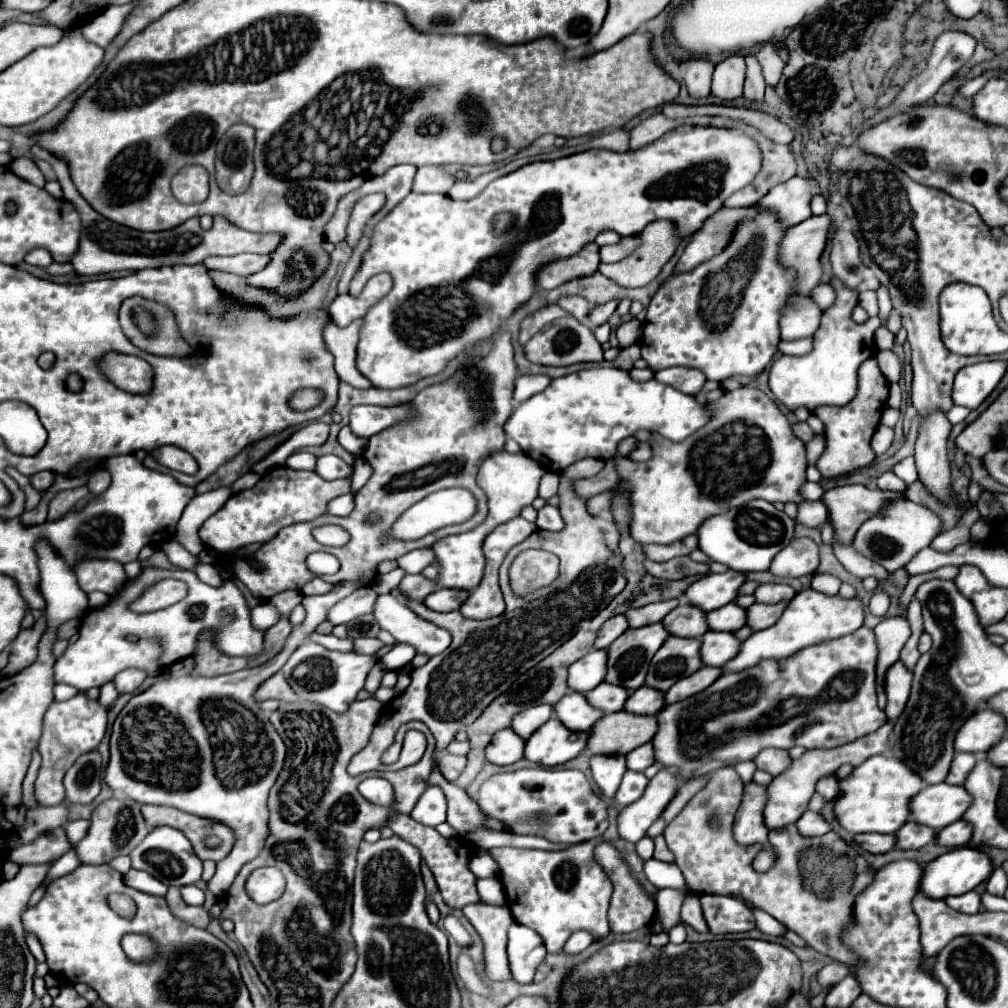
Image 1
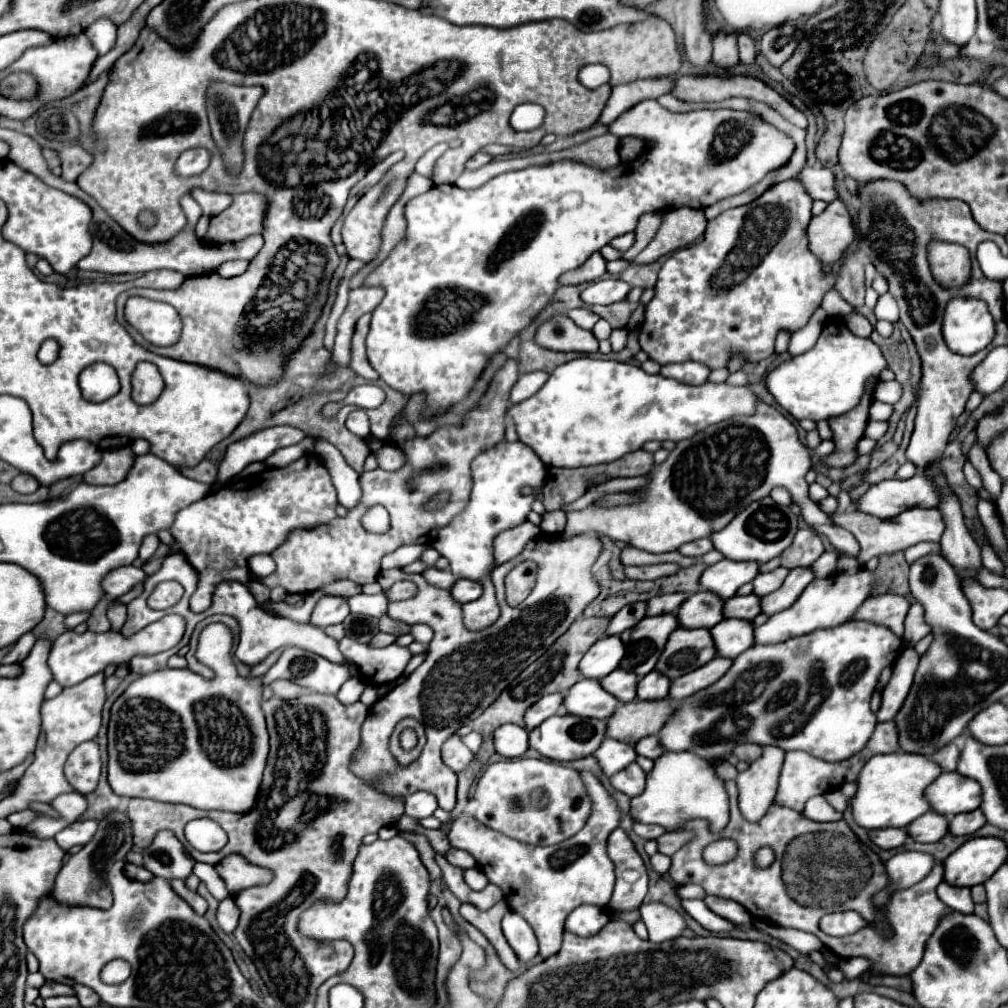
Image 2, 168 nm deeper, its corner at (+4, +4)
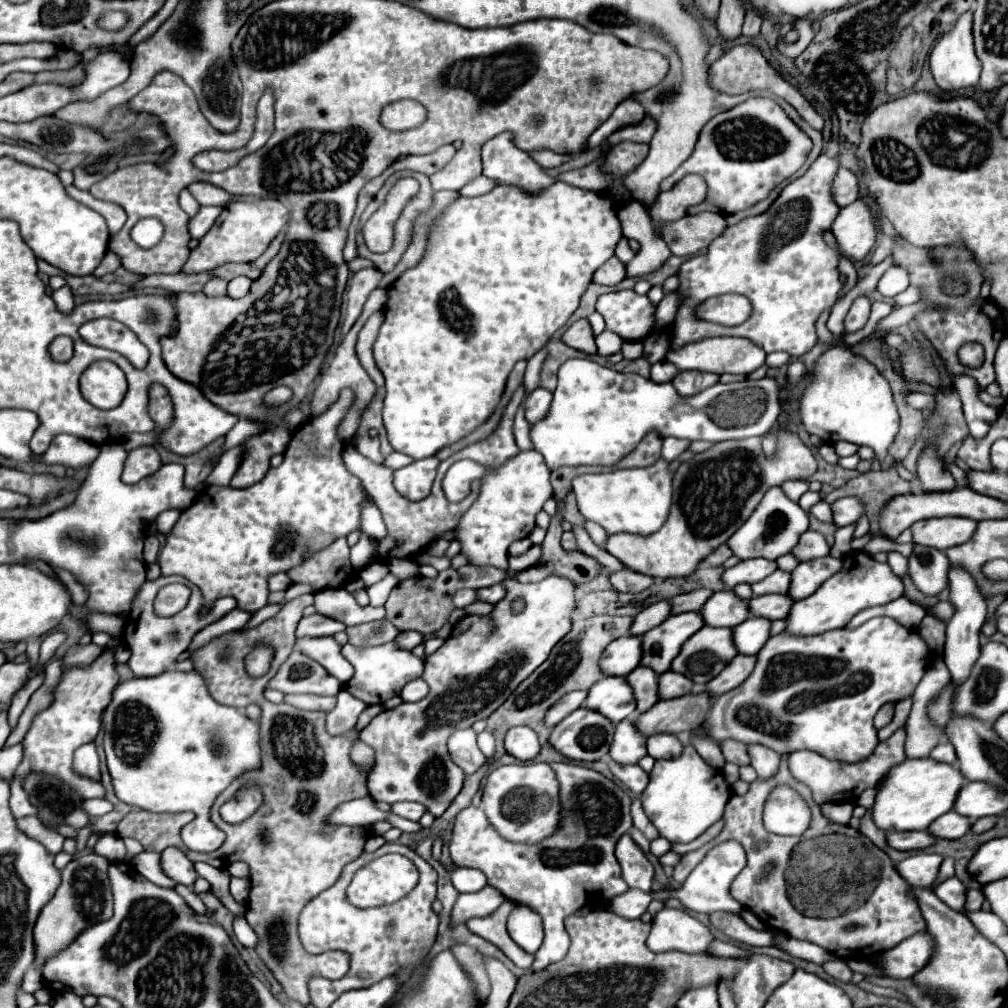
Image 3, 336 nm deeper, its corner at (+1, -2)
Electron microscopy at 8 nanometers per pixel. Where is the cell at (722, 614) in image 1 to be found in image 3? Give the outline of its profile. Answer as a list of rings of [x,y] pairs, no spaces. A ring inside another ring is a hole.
[[[766,594],[766,596],[754,596],[750,600],[750,612],[754,616],[764,616],[770,620],[786,618],[790,614],[794,600],[790,594]]]

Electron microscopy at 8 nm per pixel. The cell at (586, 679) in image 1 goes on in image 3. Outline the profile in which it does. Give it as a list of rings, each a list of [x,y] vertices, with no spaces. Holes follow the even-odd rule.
[[[624,636],[614,640],[600,660],[600,668],[604,674],[612,676],[628,676],[642,658],[642,638],[640,636]]]

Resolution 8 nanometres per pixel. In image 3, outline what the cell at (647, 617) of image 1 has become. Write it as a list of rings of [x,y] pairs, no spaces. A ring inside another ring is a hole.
[[[700,588],[700,590],[692,590],[692,592],[686,592],[686,594],[680,594],[680,596],[672,598],[672,614],[700,610],[702,604],[706,604],[706,600],[712,594],[714,594],[714,590],[710,590],[710,588]]]

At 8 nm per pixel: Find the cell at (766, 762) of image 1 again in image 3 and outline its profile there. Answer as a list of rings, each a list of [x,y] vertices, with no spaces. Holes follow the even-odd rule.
[[[724,740],[724,742],[720,744],[720,748],[722,748],[722,756],[726,758],[726,762],[734,762],[734,764],[738,764],[738,766],[750,764],[748,752],[746,752],[746,744],[736,742],[736,740]]]

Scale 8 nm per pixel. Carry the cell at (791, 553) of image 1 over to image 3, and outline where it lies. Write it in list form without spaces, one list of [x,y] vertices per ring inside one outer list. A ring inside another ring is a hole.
[[[808,530],[800,536],[800,542],[794,546],[792,554],[798,560],[812,560],[812,558],[820,558],[830,554],[830,546],[826,544],[826,538],[820,532]]]

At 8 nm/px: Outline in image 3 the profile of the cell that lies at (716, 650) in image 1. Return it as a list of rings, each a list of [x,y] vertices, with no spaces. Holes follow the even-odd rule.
[[[748,616],[742,624],[738,624],[734,632],[734,644],[740,654],[758,654],[760,648],[770,638],[770,626],[772,620],[760,618],[760,616]]]

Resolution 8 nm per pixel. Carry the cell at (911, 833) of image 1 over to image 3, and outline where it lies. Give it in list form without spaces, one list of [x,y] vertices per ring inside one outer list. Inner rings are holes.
[[[950,810],[946,812],[946,816],[940,816],[938,820],[934,820],[934,824],[930,824],[928,832],[936,838],[946,838],[946,840],[956,840],[958,836],[964,836],[966,832],[970,832],[970,818]]]

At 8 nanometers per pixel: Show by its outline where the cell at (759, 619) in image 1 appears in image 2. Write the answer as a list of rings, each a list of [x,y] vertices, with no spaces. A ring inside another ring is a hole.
[[[809,568],[791,570],[779,590],[761,598],[761,614],[773,616],[775,612],[789,608],[799,598],[799,594],[807,586],[807,582],[811,582],[811,580],[813,580],[813,572]]]

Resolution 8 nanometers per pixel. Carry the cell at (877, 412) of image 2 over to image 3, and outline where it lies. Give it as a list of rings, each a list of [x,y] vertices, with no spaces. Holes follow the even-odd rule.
[[[830,348],[820,356],[814,378],[800,398],[800,412],[810,434],[830,444],[846,440],[858,446],[870,446],[878,460],[886,458],[900,424],[890,384],[876,366],[846,348]]]

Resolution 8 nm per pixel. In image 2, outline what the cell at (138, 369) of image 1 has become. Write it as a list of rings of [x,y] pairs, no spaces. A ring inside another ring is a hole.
[[[139,362],[135,374],[131,374],[131,386],[133,386],[133,400],[137,404],[151,404],[163,392],[163,378],[155,364]]]

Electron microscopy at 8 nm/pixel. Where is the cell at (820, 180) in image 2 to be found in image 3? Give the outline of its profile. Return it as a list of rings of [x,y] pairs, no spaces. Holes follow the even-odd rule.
[[[840,168],[838,176],[834,178],[832,190],[834,190],[834,198],[836,198],[836,202],[838,202],[840,206],[852,204],[852,202],[858,198],[858,192],[860,192],[856,174],[850,172],[850,170],[846,170],[846,168]]]

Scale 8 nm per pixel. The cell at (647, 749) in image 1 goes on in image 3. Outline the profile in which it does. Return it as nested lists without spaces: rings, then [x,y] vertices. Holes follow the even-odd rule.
[[[654,734],[648,738],[648,754],[654,760],[660,758],[678,758],[682,754],[682,740],[674,734]]]

